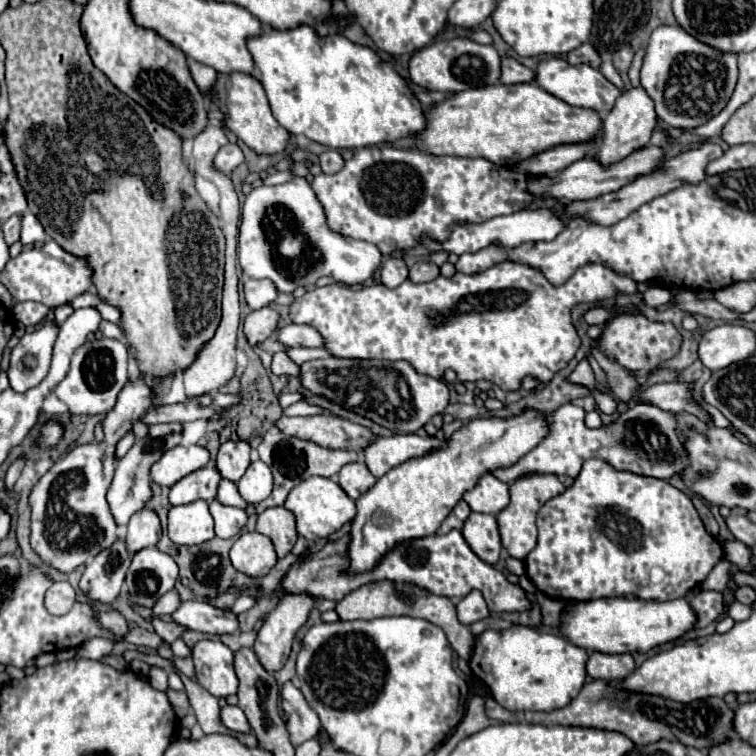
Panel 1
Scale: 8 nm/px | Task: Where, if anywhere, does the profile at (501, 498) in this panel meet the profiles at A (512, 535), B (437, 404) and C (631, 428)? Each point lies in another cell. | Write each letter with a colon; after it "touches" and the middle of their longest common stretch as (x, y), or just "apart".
A: touches (508, 502)
B: apart
C: touches (498, 478)

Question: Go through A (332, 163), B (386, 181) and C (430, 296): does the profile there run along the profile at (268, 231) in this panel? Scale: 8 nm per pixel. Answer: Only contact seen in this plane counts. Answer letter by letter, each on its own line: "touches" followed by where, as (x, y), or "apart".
A: apart
B: touches (340, 233)
C: touches (341, 283)

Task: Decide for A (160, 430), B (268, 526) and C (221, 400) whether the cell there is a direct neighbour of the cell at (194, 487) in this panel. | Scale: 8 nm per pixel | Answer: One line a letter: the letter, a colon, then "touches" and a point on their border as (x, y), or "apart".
A: apart
B: apart
C: apart

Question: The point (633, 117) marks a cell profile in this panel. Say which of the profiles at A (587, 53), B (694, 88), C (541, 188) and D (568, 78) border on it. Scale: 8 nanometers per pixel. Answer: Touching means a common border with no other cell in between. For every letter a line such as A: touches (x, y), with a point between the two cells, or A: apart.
A: apart
B: touches (652, 101)
C: touches (617, 161)
D: touches (614, 102)

